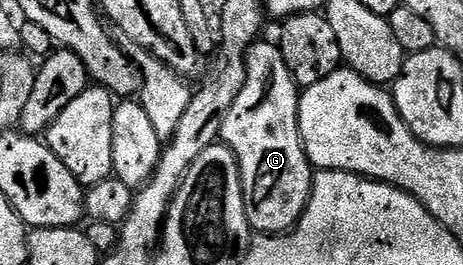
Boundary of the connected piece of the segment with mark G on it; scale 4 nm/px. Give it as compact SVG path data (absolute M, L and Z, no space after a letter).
M257 41L247 48L244 57L244 84L230 113L226 113L220 139L235 153L240 162L240 180L249 228L260 235L282 235L296 226L306 209L312 192L314 168L308 162L304 143L300 139L301 88L292 80L292 74L279 46L275 42L264 42Z

